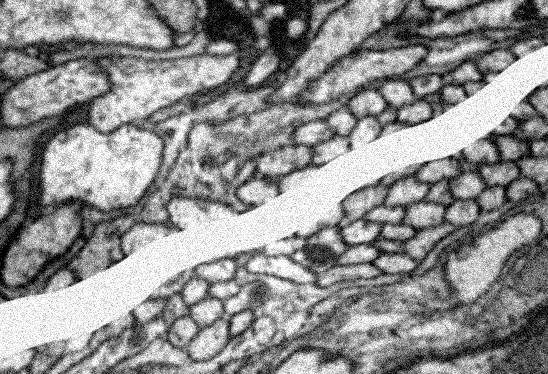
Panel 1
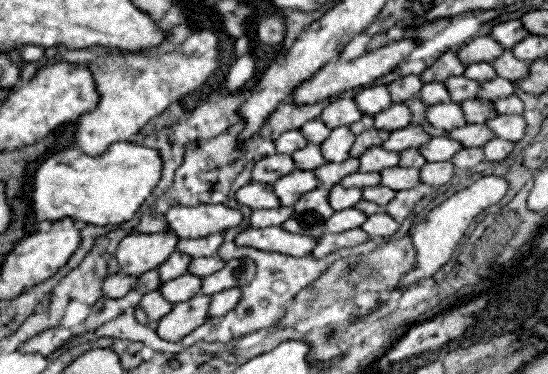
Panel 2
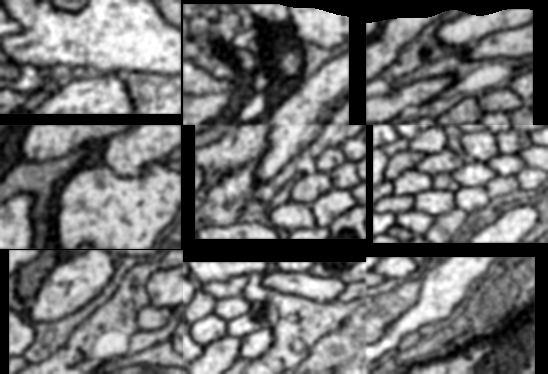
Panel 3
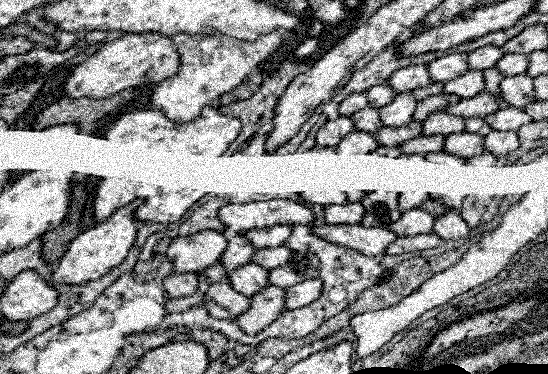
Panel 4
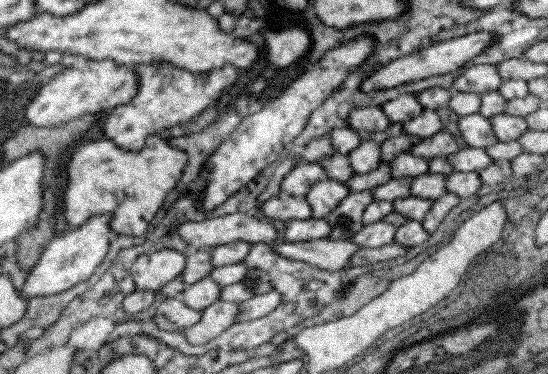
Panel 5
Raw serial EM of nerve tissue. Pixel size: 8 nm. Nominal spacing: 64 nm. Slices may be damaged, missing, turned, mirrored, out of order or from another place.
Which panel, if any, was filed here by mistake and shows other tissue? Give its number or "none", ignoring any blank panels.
none

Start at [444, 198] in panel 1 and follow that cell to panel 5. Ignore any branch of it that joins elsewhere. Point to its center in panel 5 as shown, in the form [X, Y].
[436, 166]

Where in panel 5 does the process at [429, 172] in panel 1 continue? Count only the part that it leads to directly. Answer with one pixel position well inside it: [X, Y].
[443, 144]

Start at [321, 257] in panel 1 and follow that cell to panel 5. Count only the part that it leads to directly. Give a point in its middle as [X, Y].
[348, 219]

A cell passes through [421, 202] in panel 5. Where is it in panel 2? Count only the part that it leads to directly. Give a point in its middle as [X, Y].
[384, 197]

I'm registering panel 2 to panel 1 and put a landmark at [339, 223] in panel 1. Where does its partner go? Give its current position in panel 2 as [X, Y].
[317, 191]

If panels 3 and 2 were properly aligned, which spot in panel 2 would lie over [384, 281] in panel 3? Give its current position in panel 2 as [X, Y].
[373, 239]

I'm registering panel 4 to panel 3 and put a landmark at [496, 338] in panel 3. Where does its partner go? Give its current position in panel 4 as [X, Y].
[542, 294]

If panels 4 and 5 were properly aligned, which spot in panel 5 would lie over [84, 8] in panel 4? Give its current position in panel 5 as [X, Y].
[42, 31]

